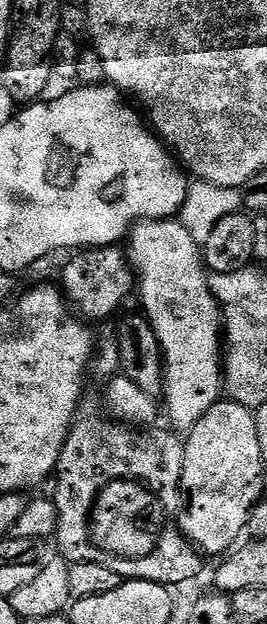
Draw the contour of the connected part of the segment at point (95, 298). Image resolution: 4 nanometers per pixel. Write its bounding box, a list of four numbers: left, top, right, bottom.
[60,245,136,320]

